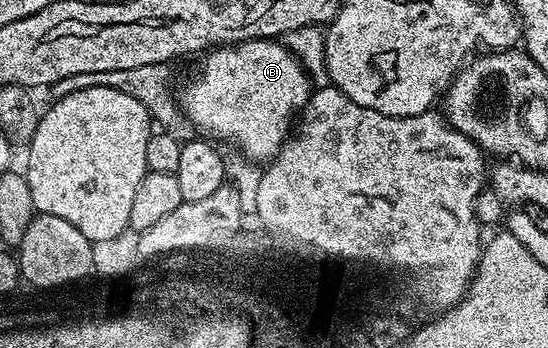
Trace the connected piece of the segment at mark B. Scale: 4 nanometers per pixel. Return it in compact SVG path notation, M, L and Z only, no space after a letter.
M275 39L220 45L208 50L202 59L199 72L183 87L181 111L185 119L200 127L204 136L228 139L243 147L256 164L274 159L292 130L297 112L311 96L313 84L307 70L288 47Z

